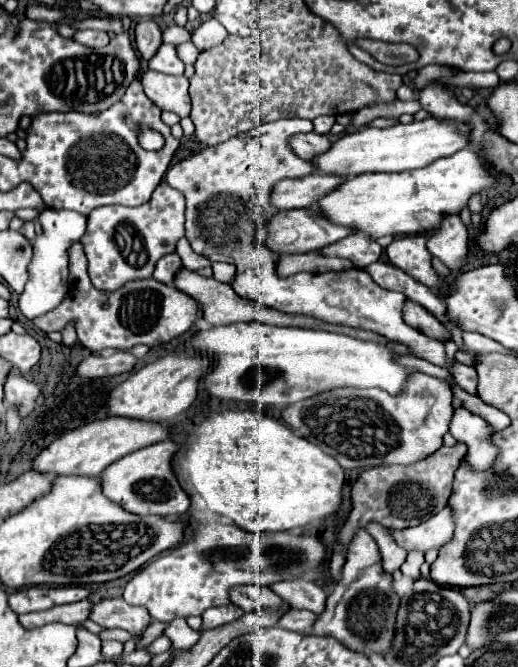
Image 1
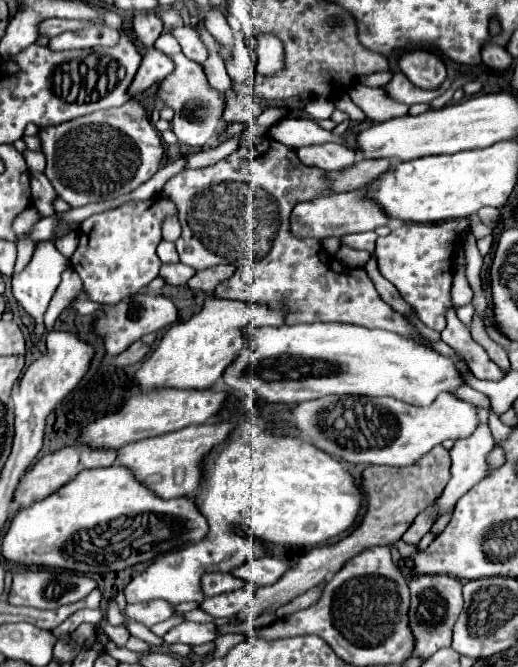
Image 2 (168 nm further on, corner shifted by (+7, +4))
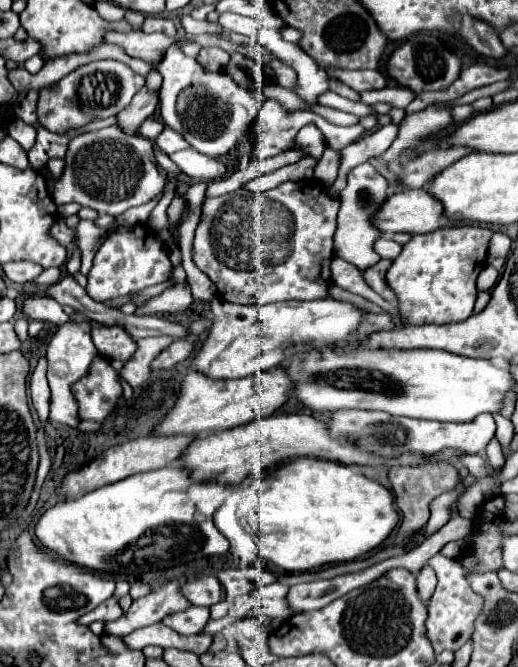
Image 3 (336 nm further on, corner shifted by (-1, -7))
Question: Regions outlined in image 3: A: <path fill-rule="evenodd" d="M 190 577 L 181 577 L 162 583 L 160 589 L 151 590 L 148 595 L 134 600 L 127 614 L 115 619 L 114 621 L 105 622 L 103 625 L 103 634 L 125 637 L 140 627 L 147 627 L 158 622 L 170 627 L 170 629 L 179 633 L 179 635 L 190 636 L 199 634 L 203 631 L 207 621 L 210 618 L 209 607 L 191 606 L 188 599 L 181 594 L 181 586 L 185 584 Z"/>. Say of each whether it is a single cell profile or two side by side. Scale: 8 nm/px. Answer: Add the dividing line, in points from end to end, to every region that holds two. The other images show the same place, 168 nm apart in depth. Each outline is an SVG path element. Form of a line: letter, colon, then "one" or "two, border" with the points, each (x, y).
A: two, border (190, 606), (164, 616), (161, 621)

